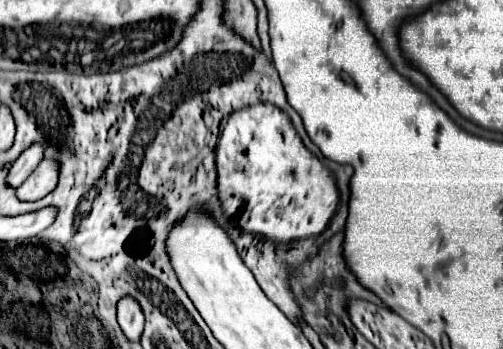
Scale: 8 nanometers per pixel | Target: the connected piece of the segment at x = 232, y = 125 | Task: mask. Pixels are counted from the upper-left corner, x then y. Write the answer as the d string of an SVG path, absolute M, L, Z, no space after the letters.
M273 103L247 105L227 117L215 147L215 169L229 225L277 245L323 233L337 213L339 191L331 171L303 145L287 113Z

